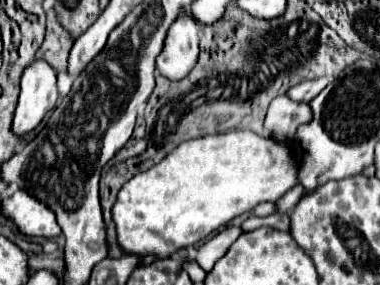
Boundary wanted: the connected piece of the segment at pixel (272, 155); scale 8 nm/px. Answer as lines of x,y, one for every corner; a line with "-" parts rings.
249,130
187,140
167,154
159,164
135,174
123,184
111,210
117,228
117,244
121,246
123,254
153,254
157,258
169,258
181,248
205,240
209,234
229,224
235,216
253,210
257,204
277,202
297,182
297,160
293,160
293,148
287,142
275,142

